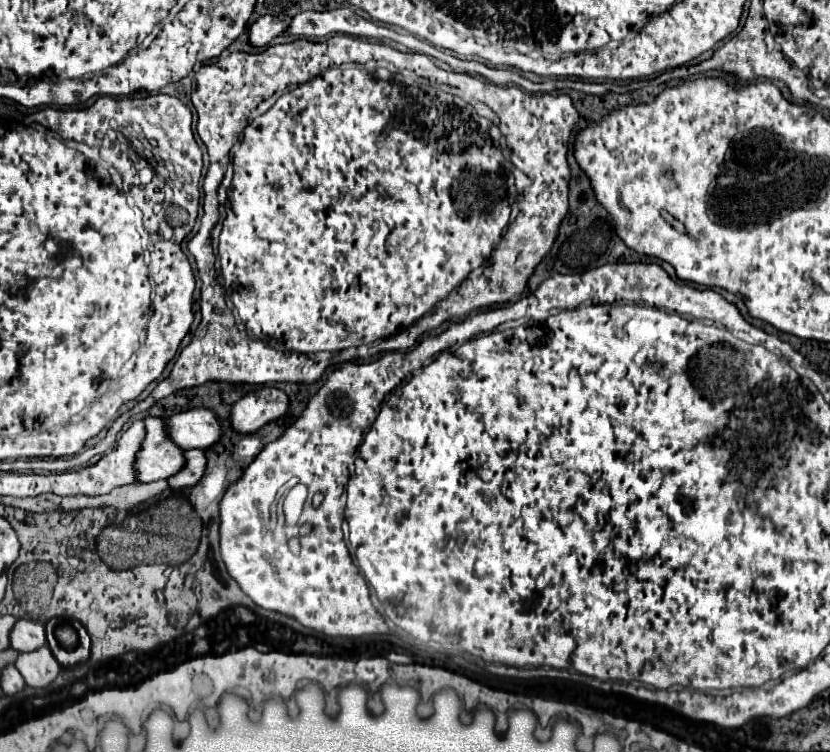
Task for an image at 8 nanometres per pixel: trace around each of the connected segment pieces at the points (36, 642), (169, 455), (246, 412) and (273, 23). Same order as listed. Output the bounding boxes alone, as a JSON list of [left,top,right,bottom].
[[9,619,45,651],[135,417,183,483],[229,387,289,435],[247,15,291,47]]

